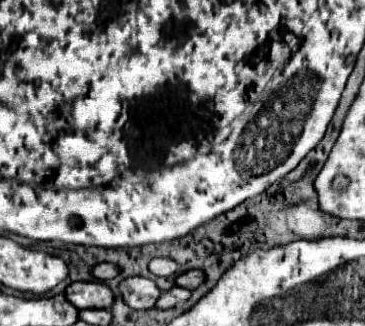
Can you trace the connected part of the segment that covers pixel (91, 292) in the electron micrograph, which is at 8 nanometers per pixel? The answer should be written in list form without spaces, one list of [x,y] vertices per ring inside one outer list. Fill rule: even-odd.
[[[72,282],[66,288],[64,296],[78,310],[82,310],[82,308],[108,308],[114,302],[114,294],[102,282]]]

